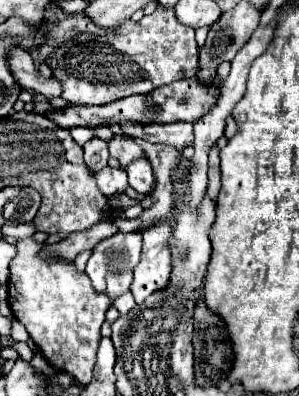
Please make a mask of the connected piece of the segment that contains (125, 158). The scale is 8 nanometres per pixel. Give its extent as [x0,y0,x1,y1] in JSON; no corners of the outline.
[108,134,144,166]

